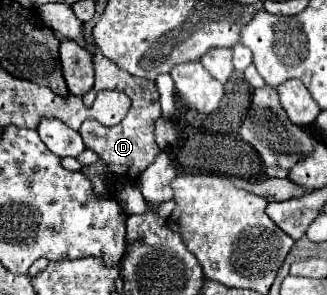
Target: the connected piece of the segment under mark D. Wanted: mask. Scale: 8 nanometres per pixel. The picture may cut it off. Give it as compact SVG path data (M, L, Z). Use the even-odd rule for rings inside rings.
M102 52L94 54L94 68L96 68L94 88L82 96L86 106L92 106L98 90L106 90L106 88L120 90L132 100L132 106L120 124L108 128L108 126L102 126L98 120L86 120L80 128L80 136L86 144L86 148L100 154L100 162L84 166L82 172L88 174L88 178L92 178L96 192L112 194L114 190L118 190L120 184L130 182L130 180L136 182L136 178L142 174L142 170L146 170L146 166L152 164L154 158L160 154L160 148L156 146L156 140L154 140L154 122L160 118L160 102L158 102L160 94L158 94L156 82L142 80L142 78L128 74L116 62L108 60Z

